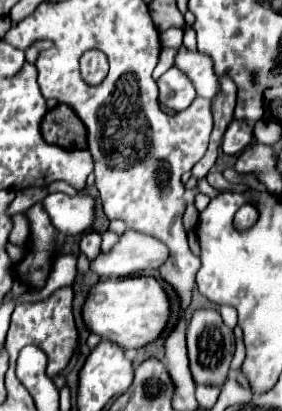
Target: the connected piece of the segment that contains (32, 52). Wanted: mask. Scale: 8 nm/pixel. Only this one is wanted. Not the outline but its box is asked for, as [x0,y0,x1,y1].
[25,40,53,64]

